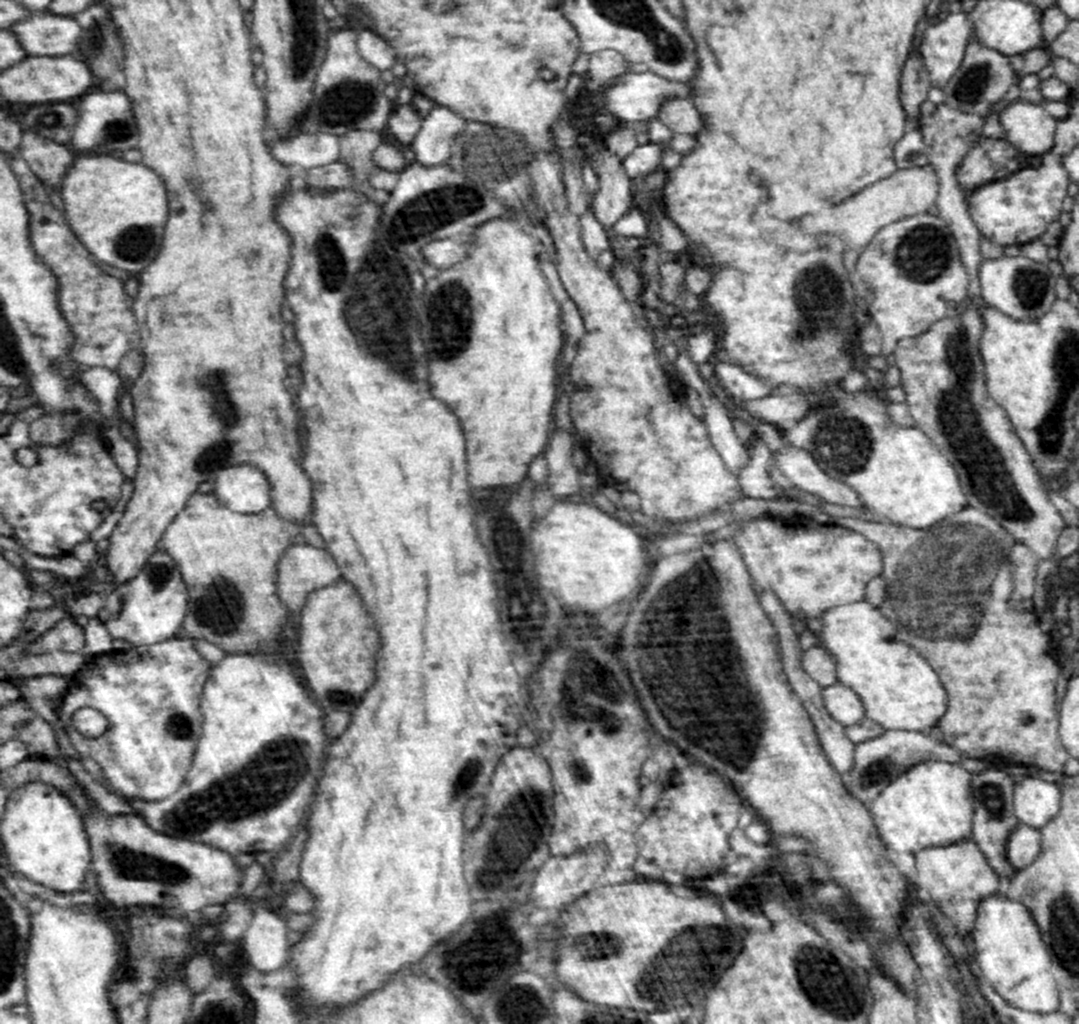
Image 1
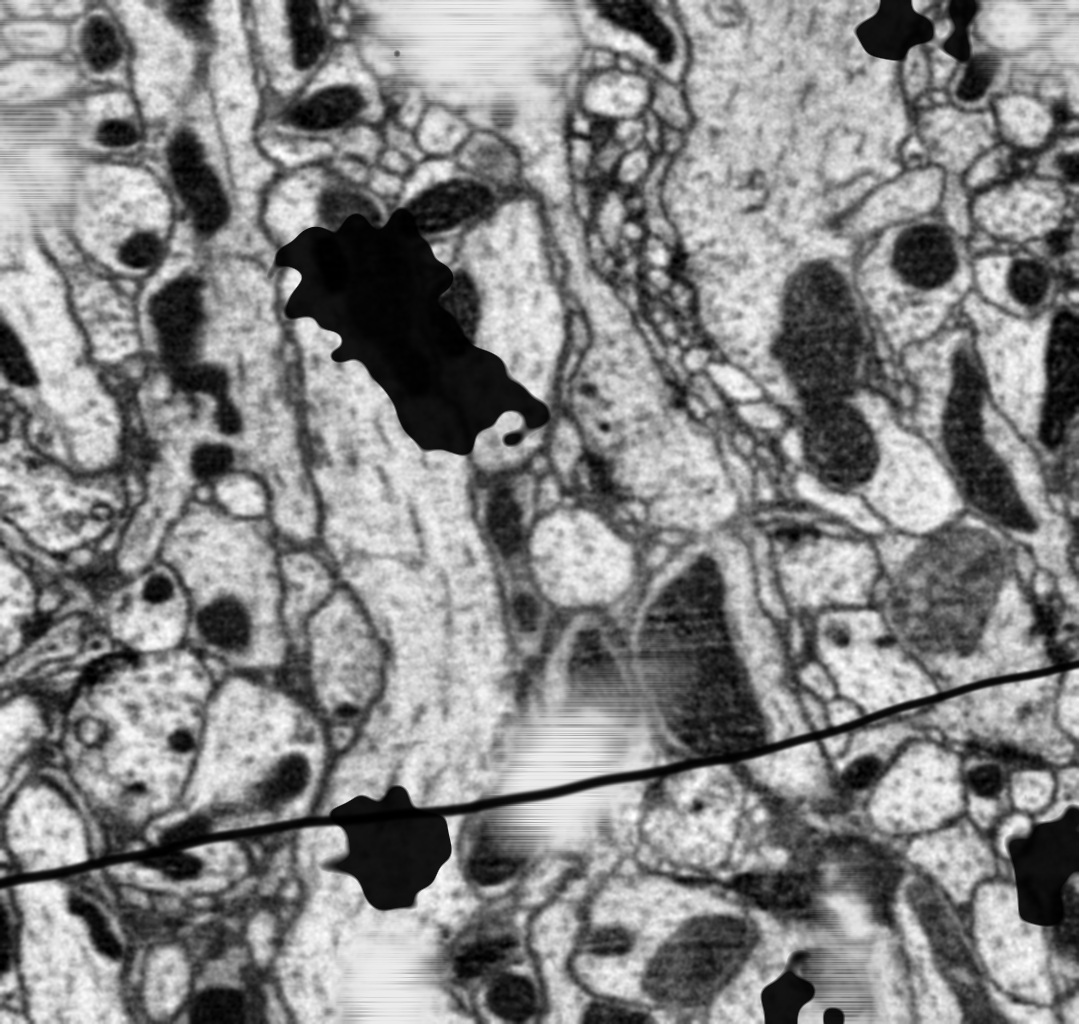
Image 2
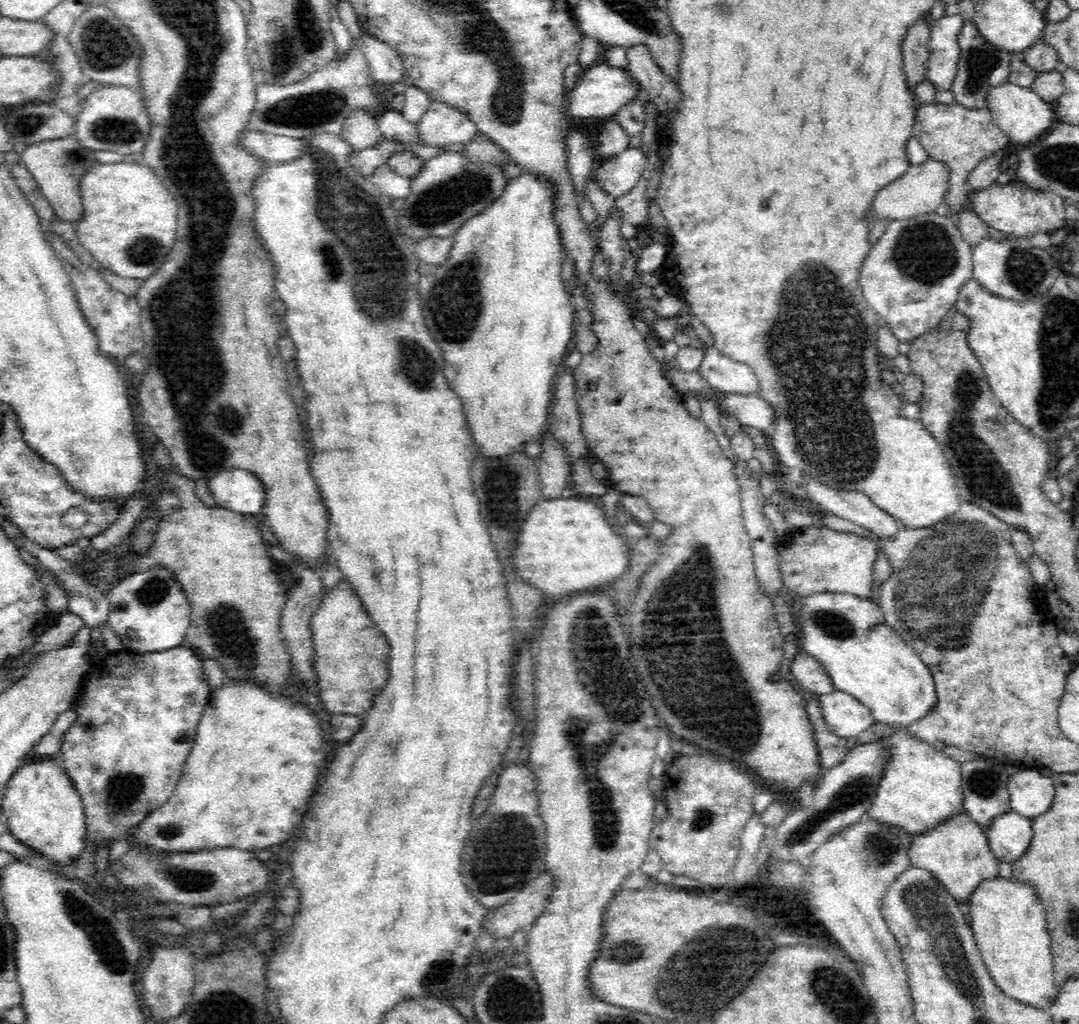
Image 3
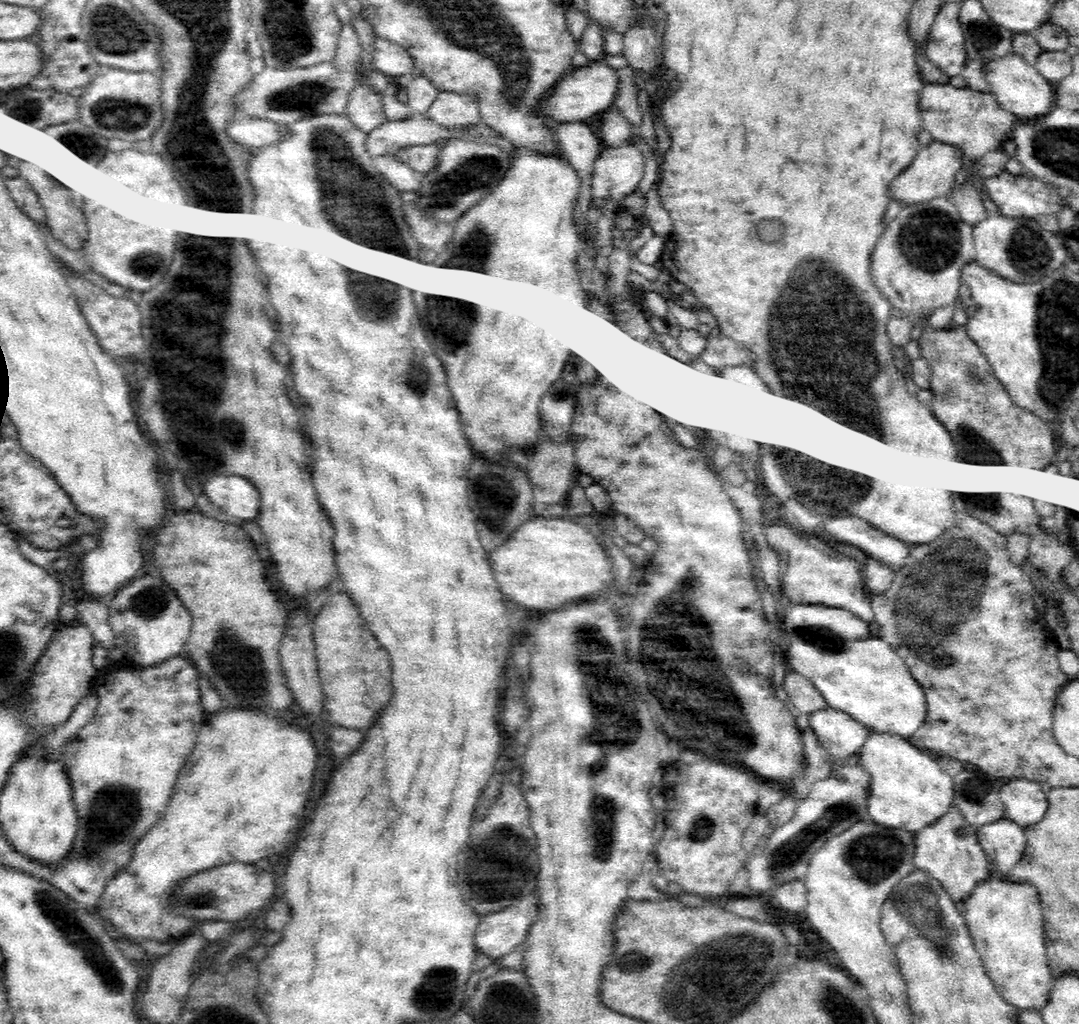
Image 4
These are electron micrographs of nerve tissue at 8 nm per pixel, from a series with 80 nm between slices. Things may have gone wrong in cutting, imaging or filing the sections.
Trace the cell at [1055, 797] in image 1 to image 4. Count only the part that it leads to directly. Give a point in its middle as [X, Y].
[1024, 800]

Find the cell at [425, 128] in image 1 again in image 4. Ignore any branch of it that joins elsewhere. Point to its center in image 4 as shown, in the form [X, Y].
[453, 110]

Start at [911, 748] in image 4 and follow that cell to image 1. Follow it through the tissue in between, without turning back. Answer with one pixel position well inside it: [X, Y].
[931, 806]

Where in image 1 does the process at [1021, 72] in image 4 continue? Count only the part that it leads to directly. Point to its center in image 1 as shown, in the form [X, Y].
[1025, 124]

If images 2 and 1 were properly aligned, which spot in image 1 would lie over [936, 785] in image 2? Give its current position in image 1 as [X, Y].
[938, 794]

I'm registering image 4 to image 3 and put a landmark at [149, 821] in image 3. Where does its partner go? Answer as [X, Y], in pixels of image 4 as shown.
[143, 837]

